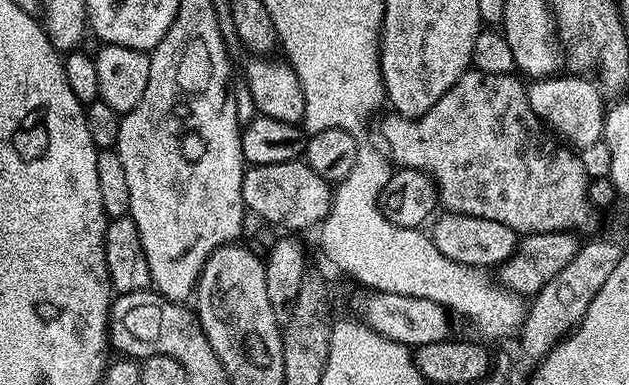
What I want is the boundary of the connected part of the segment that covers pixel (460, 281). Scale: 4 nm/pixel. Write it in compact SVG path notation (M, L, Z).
M366 143L359 144L358 162L342 181L337 182L330 198L330 213L322 220L317 230L318 241L322 244L322 253L342 273L347 273L354 281L366 285L367 290L379 293L395 293L396 295L412 295L416 299L432 299L432 303L440 303L455 318L467 317L474 328L473 336L483 342L502 341L521 330L526 318L527 302L519 294L510 292L499 285L493 276L490 277L485 268L476 265L456 263L456 259L448 259L448 255L440 255L436 251L433 236L422 229L396 227L384 215L378 206L378 196L384 191L392 172L392 162L381 148L373 149Z

